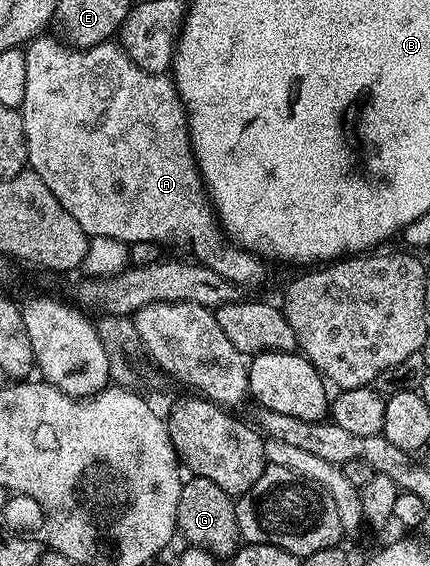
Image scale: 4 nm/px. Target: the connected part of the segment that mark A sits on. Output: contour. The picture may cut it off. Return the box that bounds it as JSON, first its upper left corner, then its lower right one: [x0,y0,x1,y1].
[19,32,265,288]

